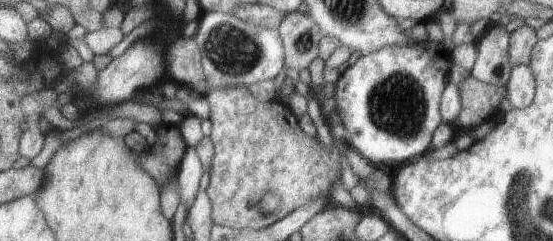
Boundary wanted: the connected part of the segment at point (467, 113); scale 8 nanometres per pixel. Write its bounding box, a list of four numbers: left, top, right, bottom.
[457,74,507,133]

